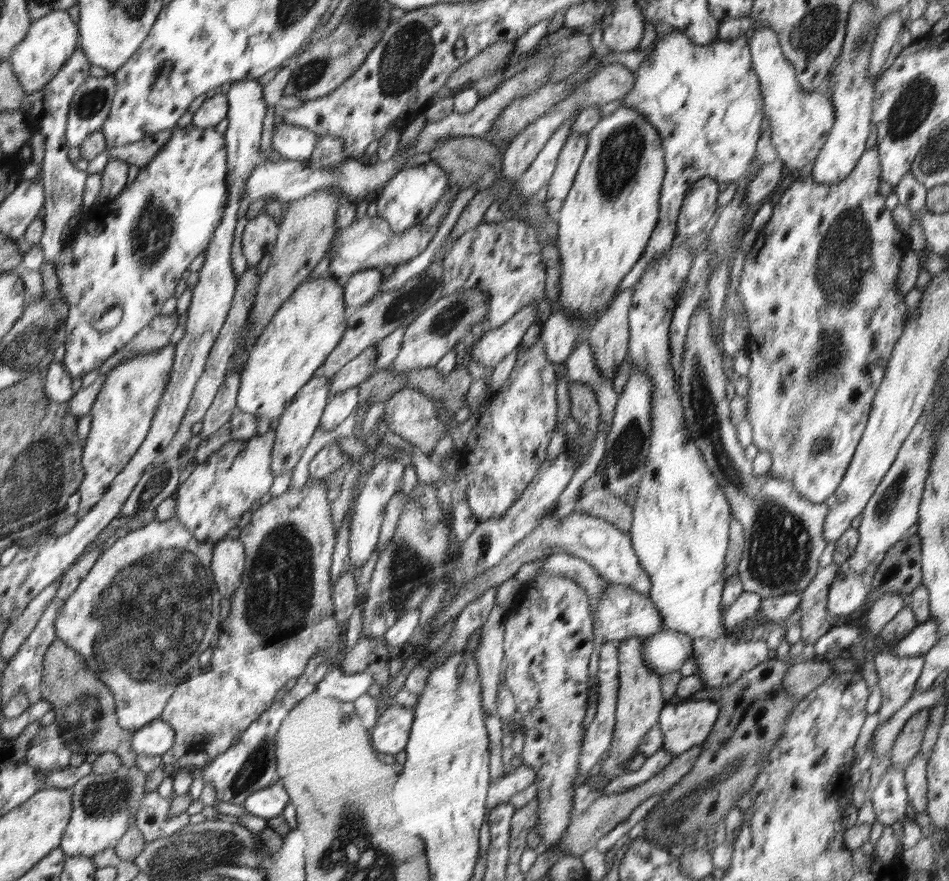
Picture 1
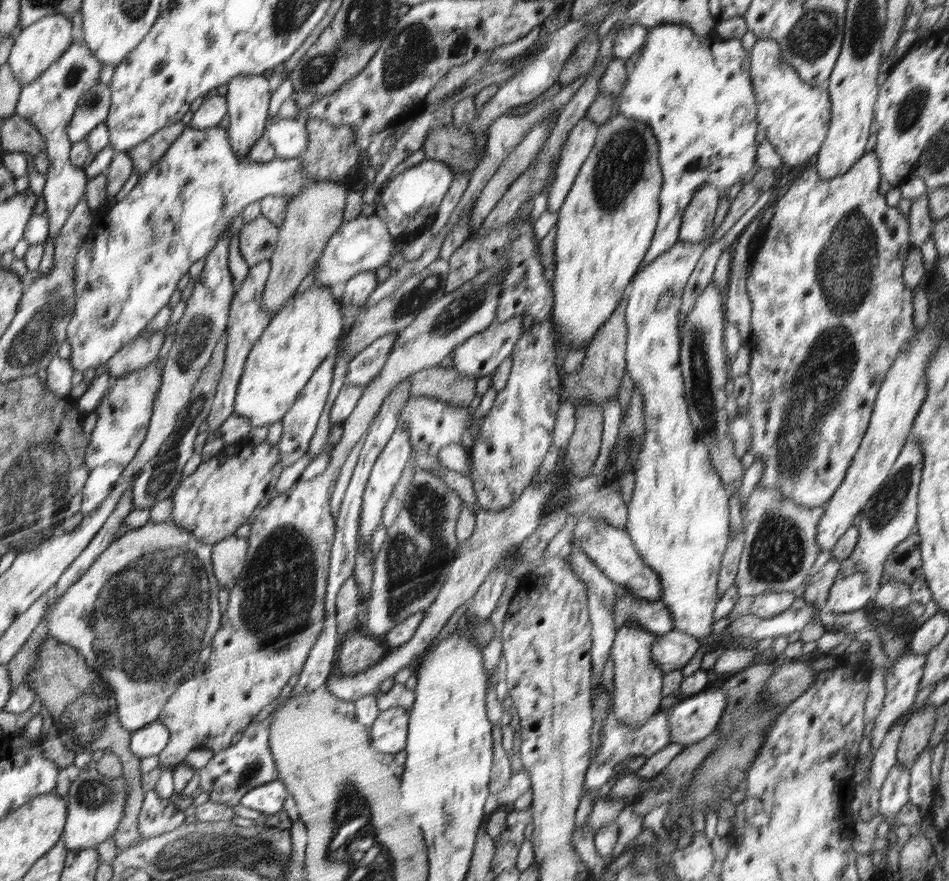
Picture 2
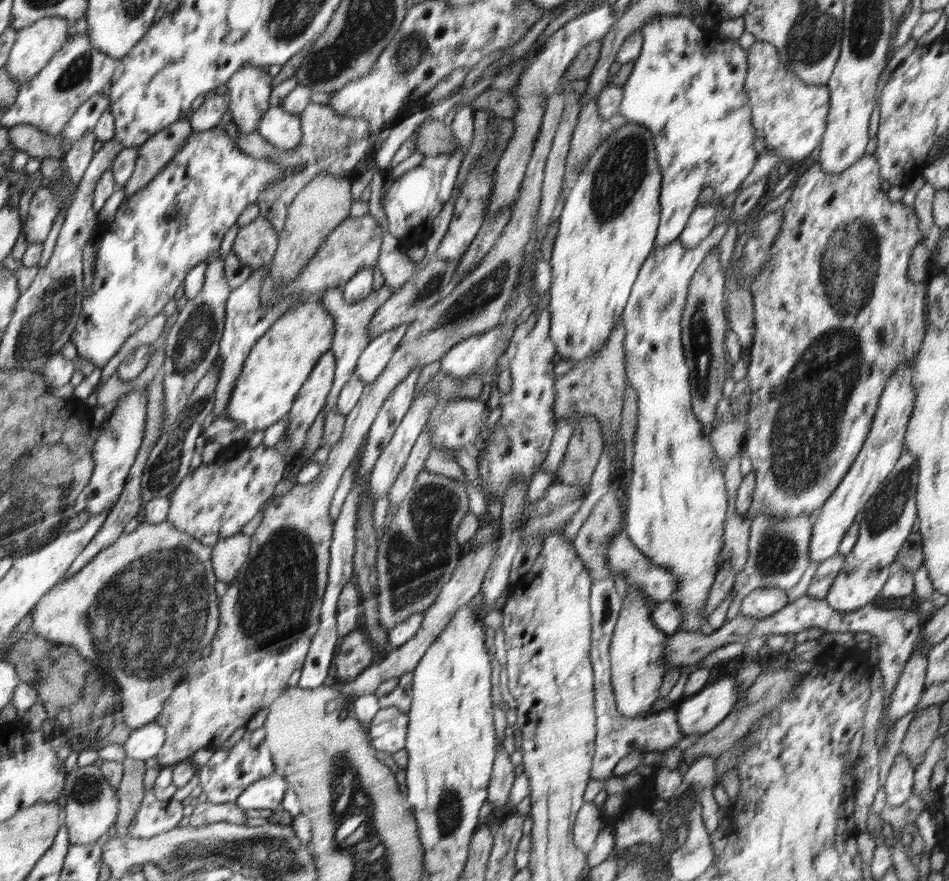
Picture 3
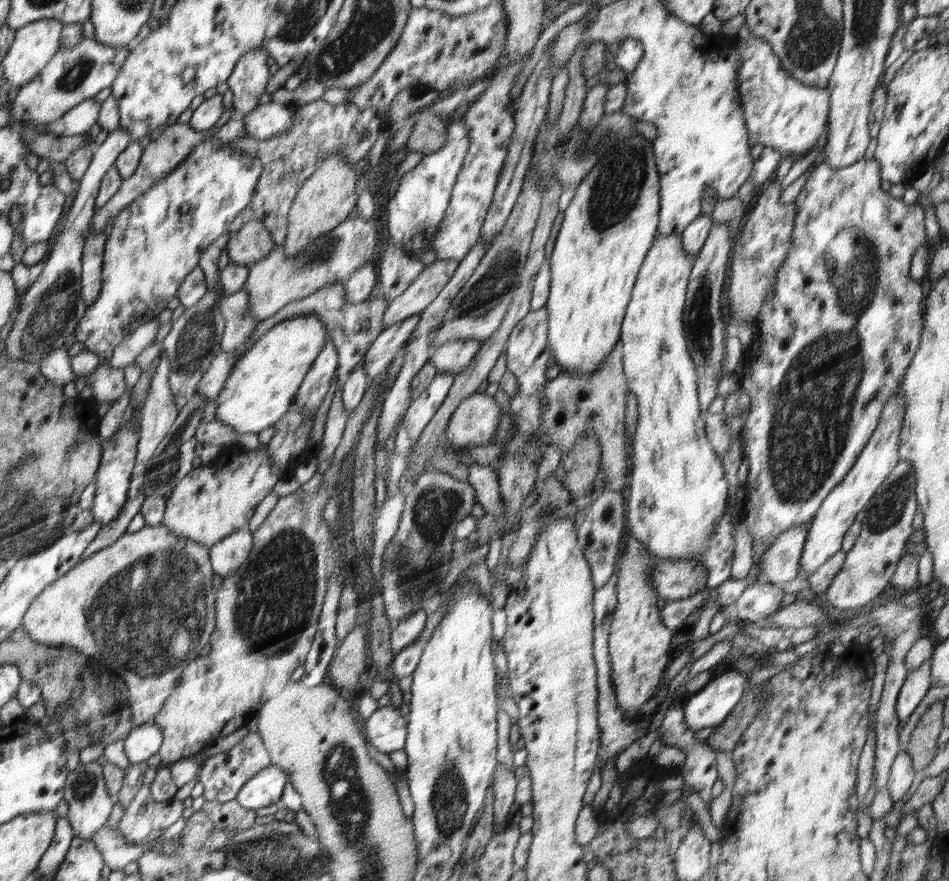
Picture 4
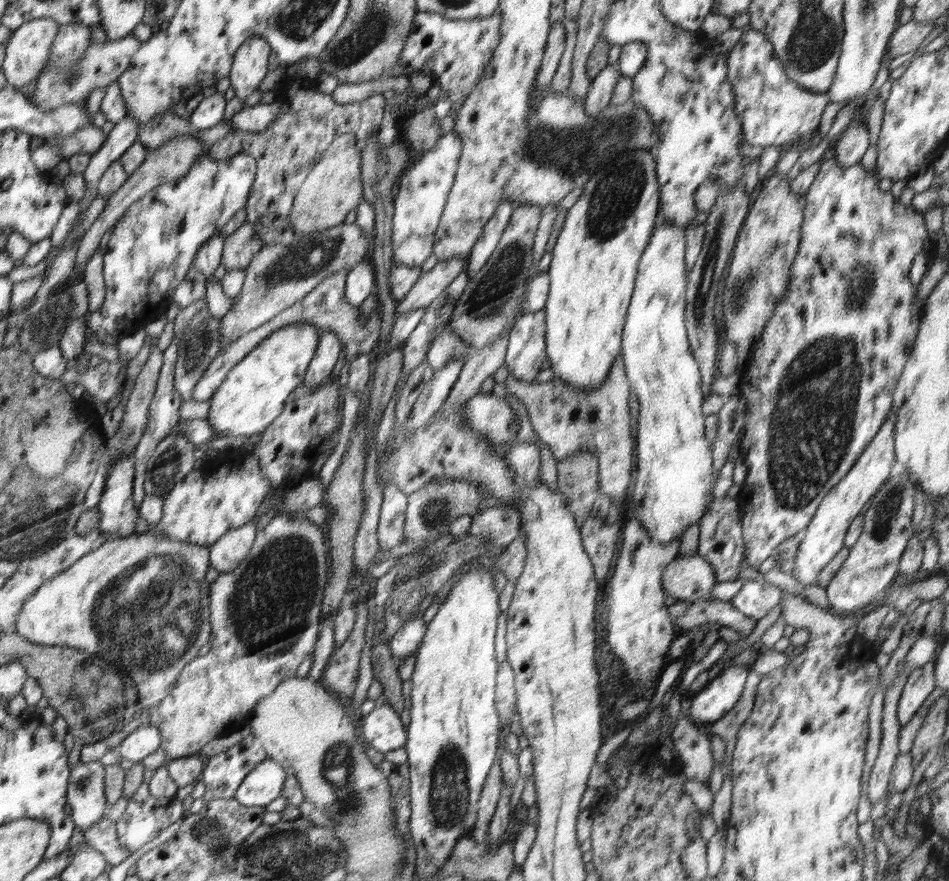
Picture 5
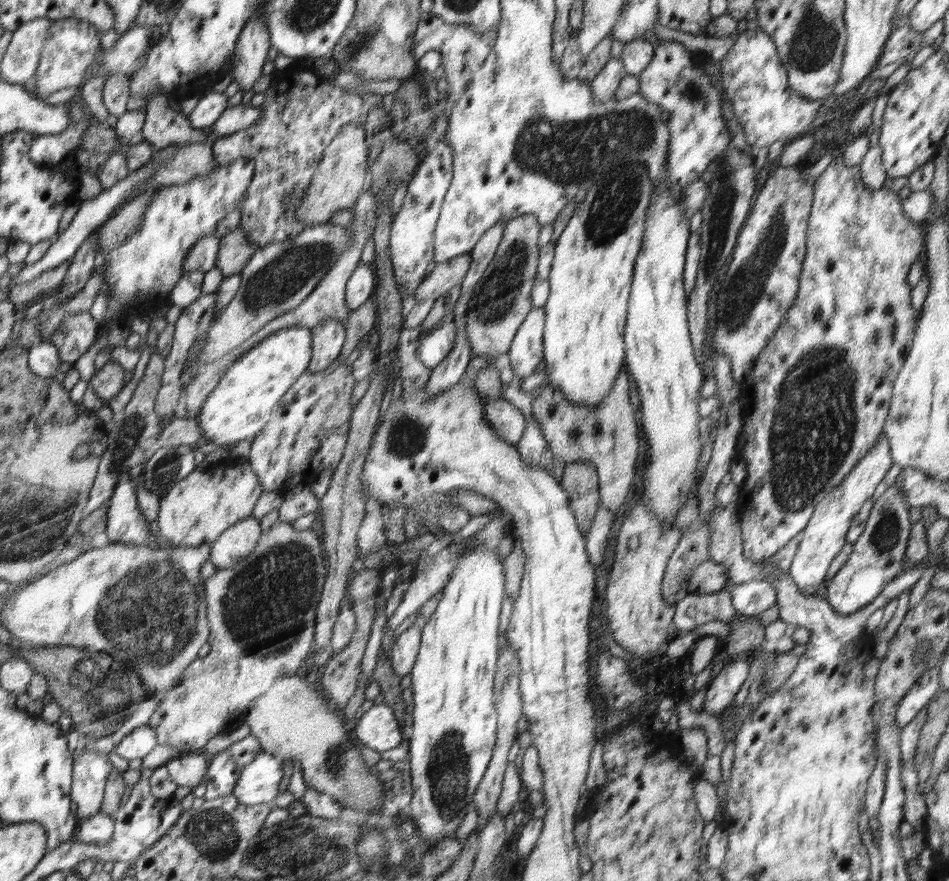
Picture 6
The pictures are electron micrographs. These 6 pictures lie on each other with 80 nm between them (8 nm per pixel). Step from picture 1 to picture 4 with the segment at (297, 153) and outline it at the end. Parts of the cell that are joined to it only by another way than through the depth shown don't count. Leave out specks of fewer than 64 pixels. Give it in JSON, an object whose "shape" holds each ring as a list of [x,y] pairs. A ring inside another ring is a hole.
{"shape":[[[282,103],[258,105],[243,119],[247,134],[260,140],[286,134],[291,128],[293,112]]]}

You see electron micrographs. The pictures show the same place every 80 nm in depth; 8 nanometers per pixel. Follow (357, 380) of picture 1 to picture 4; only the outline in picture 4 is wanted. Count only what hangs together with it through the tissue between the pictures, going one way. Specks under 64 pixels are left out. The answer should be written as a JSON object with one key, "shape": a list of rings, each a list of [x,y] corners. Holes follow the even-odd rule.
{"shape":[[[414,315],[385,328],[370,345],[363,358],[363,369],[372,383],[382,376],[398,351],[406,344],[421,315]]]}

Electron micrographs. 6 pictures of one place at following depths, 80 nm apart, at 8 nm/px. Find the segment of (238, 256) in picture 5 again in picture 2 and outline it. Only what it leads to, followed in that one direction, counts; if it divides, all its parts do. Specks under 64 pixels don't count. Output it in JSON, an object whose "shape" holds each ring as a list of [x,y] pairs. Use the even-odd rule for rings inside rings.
{"shape":[[[260,215],[252,222],[244,224],[240,230],[238,236],[240,253],[250,267],[255,267],[273,255],[278,238],[279,228]]]}

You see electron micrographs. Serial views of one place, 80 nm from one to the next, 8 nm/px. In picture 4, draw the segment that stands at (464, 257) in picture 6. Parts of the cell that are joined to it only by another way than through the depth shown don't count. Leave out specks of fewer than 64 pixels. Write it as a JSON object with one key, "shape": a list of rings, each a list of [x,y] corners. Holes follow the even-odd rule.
{"shape":[[[436,259],[430,266],[425,266],[400,296],[388,302],[381,322],[383,328],[410,319],[414,315],[421,315],[446,286],[458,265],[456,260]]]}

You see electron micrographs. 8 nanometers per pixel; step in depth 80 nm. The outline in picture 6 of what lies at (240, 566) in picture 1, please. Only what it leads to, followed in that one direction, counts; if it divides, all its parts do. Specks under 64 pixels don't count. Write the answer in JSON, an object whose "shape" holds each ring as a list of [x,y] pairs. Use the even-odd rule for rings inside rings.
{"shape":[[[252,515],[243,518],[242,521],[238,521],[237,524],[230,526],[224,533],[221,534],[214,542],[211,542],[211,557],[210,562],[218,569],[230,568],[237,562],[240,562],[243,558],[248,558],[248,555],[258,542],[263,530],[260,528],[259,520]]]}

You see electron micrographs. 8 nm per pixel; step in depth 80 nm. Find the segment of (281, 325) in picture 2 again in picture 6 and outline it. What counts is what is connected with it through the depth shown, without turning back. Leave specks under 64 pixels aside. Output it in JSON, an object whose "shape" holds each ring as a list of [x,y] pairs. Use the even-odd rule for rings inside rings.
{"shape":[[[296,326],[277,330],[252,347],[239,358],[220,379],[219,385],[208,395],[200,413],[196,416],[203,432],[202,440],[220,444],[220,448],[231,449],[241,440],[253,439],[265,428],[271,415],[277,410],[278,403],[286,391],[307,370],[312,356],[312,329]]]}

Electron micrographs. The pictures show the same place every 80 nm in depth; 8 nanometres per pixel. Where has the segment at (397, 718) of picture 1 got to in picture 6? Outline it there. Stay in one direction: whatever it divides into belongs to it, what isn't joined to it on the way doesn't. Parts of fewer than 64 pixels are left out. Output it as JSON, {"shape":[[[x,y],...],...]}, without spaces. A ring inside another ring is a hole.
{"shape":[[[385,702],[372,705],[351,734],[360,745],[380,753],[392,750],[402,742],[400,726],[392,708]]]}

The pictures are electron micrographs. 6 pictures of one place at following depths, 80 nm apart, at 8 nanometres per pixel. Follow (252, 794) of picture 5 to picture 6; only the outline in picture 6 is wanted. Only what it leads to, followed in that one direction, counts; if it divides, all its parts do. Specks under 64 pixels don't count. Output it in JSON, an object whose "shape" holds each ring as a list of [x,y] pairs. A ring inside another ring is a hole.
{"shape":[[[262,749],[262,753],[241,773],[233,796],[246,806],[274,801],[285,773],[283,767],[281,759]]]}

